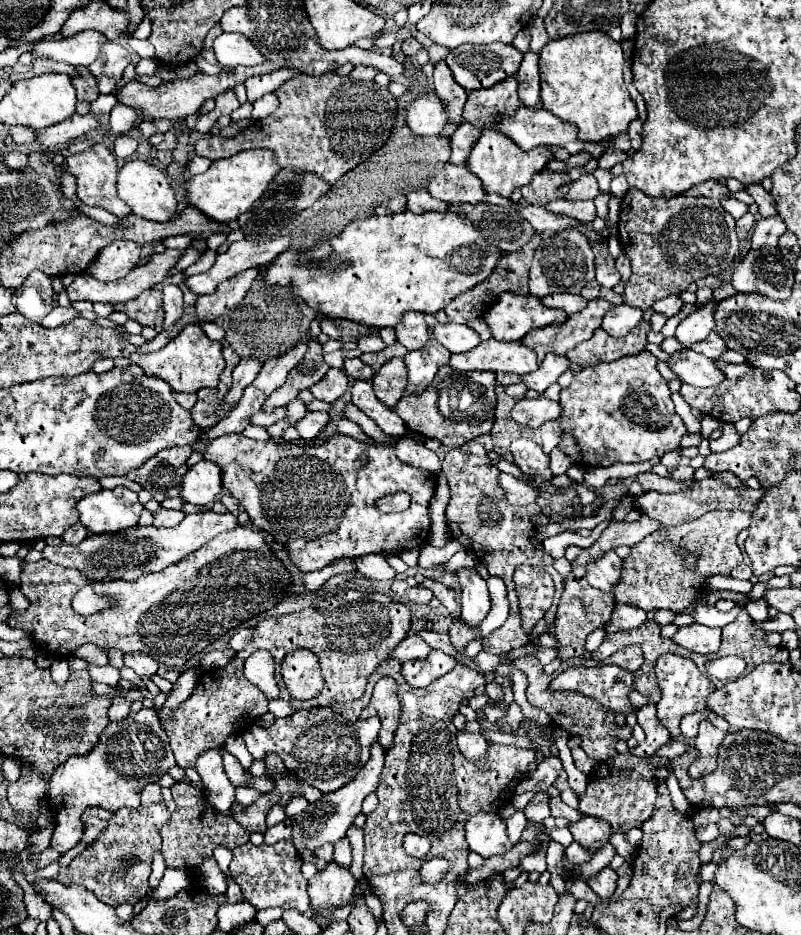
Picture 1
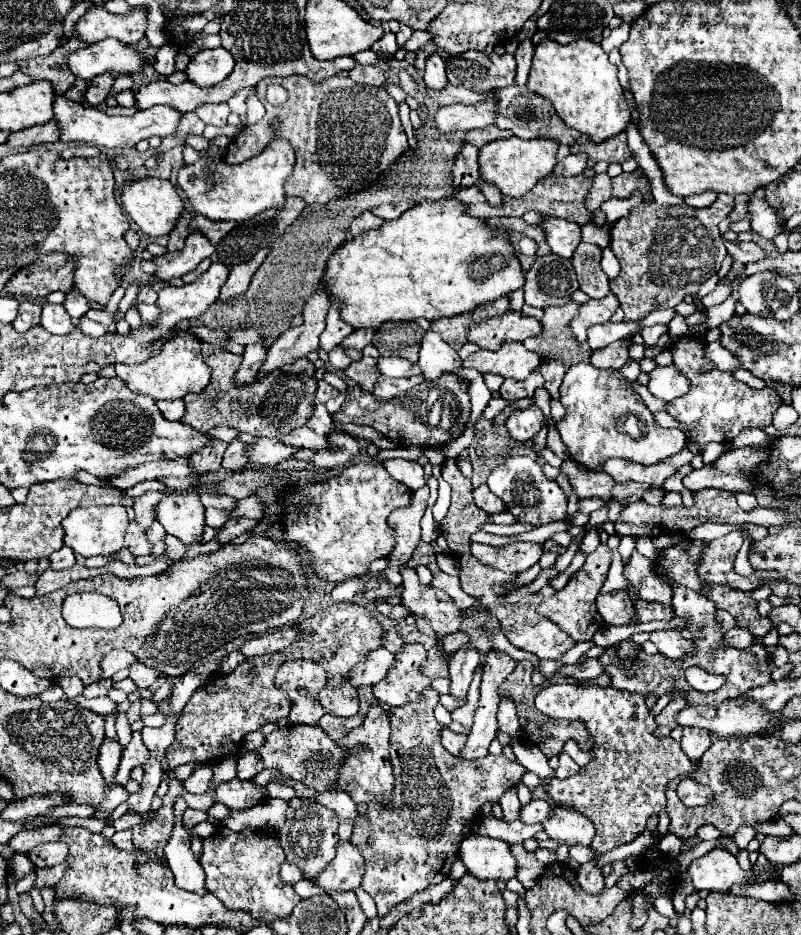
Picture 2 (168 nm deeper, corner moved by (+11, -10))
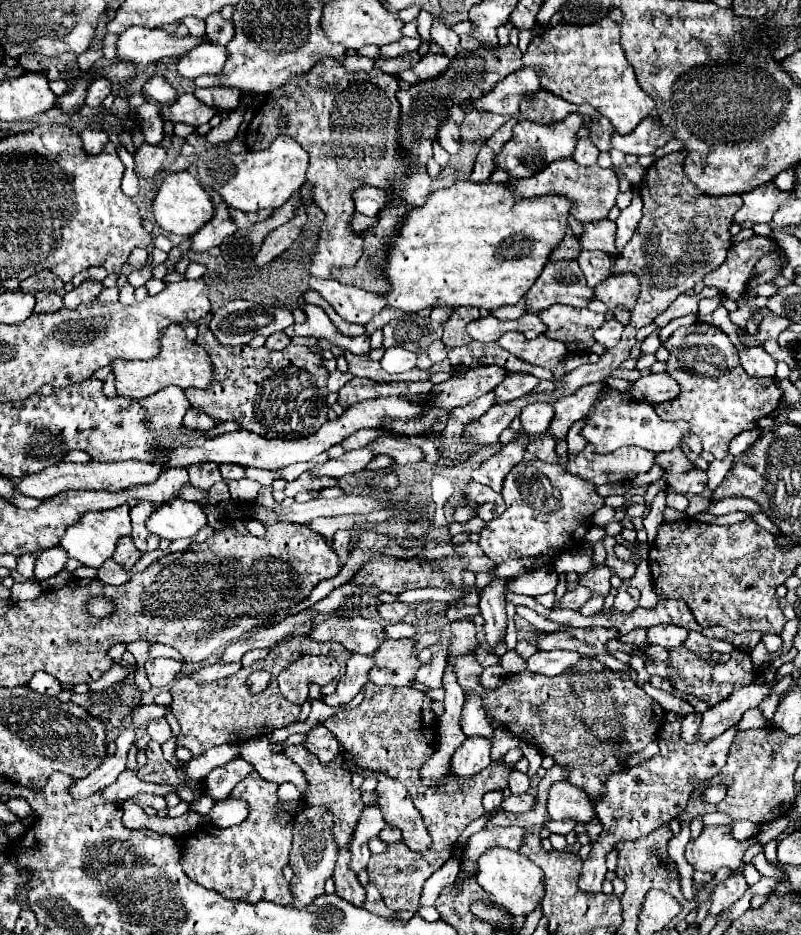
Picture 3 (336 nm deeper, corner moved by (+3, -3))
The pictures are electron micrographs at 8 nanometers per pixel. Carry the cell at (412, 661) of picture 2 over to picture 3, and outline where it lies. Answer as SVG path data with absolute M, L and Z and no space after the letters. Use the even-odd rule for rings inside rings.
M387 639L375 653L375 665L369 671L369 681L377 685L409 685L419 669L419 659L413 653L413 639Z

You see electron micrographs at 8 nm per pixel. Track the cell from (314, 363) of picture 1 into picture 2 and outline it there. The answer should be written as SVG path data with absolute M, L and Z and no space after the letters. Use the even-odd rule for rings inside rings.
M205 342L201 350L205 364L209 364L209 368L213 370L211 382L201 394L187 394L183 398L185 416L181 418L181 422L193 426L201 434L211 434L211 430L217 426L229 426L237 428L239 432L249 432L253 436L277 438L295 428L301 428L305 420L311 416L317 380L313 376L315 366L307 358L301 358L291 366L279 368L277 372L271 372L269 376L255 380L251 386L235 388L233 374L240 366L243 356L227 352L223 348L215 348Z

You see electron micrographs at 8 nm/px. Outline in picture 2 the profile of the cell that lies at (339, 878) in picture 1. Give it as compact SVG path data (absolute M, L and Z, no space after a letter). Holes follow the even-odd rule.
M339 842L335 858L329 862L329 868L313 880L321 890L355 890L361 884L365 866L363 856L351 842Z

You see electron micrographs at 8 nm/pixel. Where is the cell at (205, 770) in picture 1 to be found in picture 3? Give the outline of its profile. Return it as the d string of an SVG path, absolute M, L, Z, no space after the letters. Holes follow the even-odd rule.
M127 769L127 771L123 771L123 773L119 775L119 779L117 779L113 785L109 785L107 789L103 789L103 793L105 793L103 797L105 797L105 799L109 797L109 801L113 801L113 803L121 803L139 793L165 796L168 793L174 793L180 787L185 786L175 787L174 785L142 781L137 777L135 771L129 771L129 769Z

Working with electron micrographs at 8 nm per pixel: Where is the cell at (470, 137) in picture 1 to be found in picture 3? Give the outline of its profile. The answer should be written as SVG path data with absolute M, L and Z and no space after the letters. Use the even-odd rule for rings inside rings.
M483 145L477 159L475 159L471 181L487 181L491 177L493 169L495 169L495 153L487 145Z

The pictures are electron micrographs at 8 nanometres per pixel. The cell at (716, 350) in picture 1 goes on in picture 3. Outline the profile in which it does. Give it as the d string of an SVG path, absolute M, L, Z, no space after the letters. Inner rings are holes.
M751 347L747 351L741 351L739 357L741 357L741 367L751 377L775 377L777 361L767 351L763 351L763 347Z

